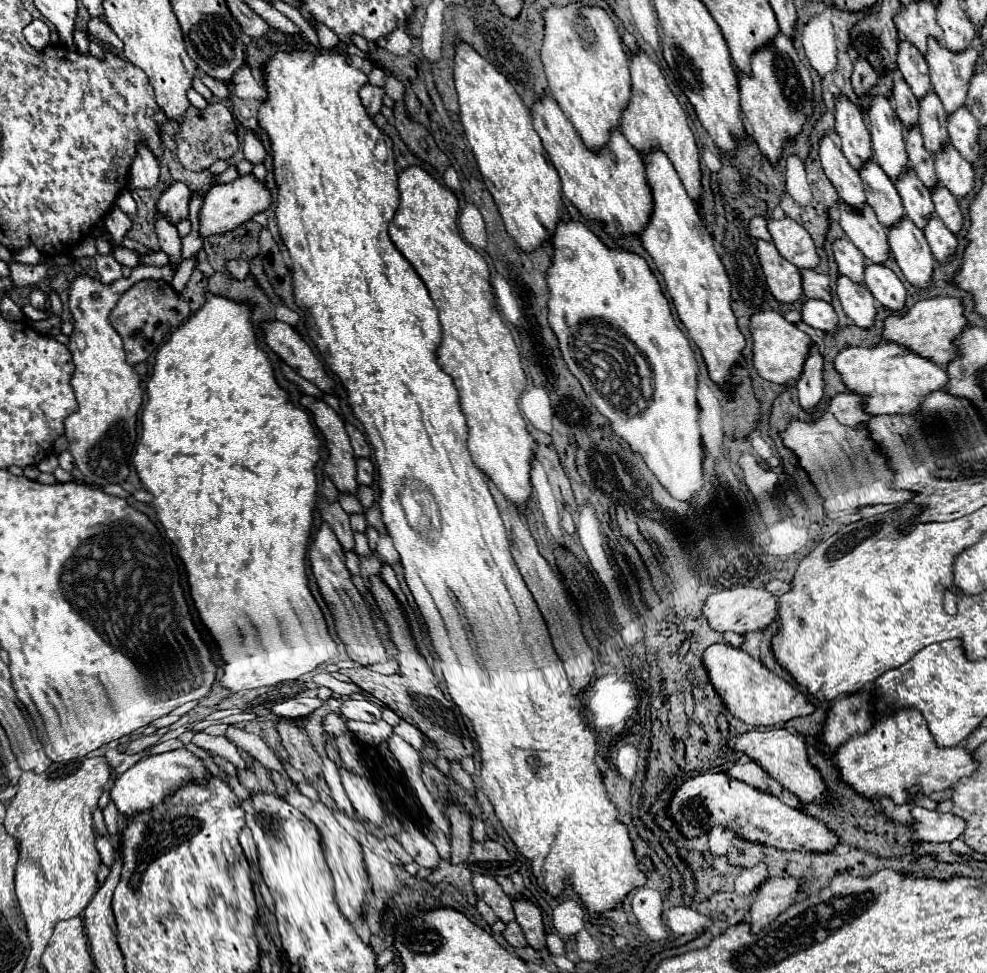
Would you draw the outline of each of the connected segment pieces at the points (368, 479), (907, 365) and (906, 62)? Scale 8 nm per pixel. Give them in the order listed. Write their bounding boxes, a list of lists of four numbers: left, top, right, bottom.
[[357,458,373,486],[835,344,947,414],[897,40,931,98]]

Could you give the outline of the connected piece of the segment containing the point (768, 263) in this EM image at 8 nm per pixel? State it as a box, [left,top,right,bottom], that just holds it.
[757,240,801,302]

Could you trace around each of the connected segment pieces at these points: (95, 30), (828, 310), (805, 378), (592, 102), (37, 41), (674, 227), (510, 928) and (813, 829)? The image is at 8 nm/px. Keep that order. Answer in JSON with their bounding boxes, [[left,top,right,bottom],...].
[[87,18,123,50],[803,298,837,334],[797,344,823,412],[539,2,631,150],[23,20,49,50],[641,150,745,384],[503,920,527,948],[667,772,837,852]]

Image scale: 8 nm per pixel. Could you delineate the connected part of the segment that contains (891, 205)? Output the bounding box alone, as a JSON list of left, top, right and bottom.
[859,160,905,226]

